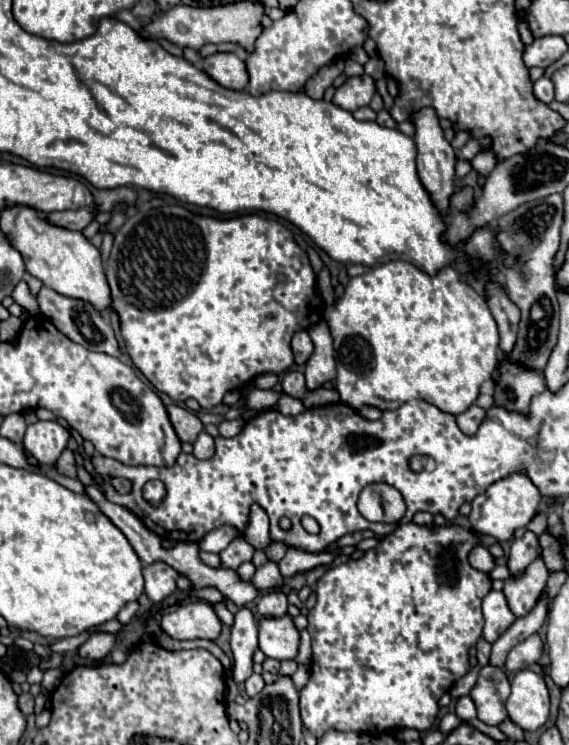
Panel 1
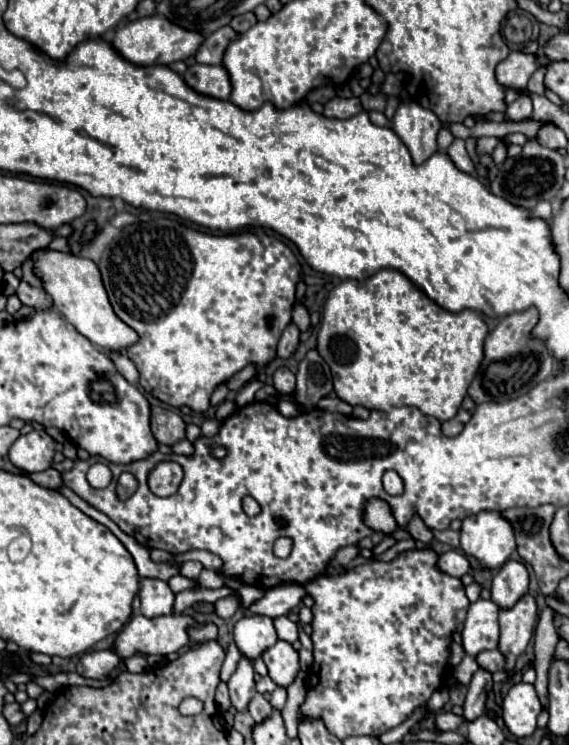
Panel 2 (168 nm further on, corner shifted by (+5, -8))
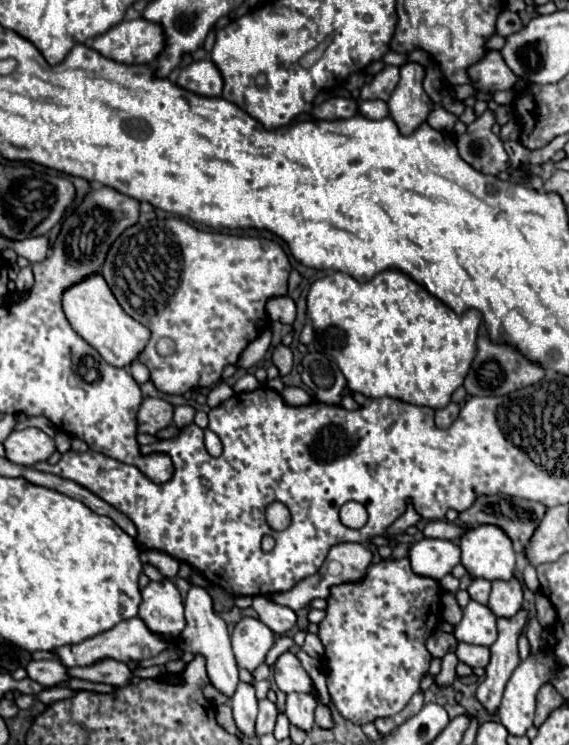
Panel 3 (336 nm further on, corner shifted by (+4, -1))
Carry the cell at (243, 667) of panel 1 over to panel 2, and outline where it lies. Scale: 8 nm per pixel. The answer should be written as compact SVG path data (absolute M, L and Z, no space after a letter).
M240 659L236 673L228 681L230 687L230 701L236 711L246 711L248 709L248 699L256 695L256 685L254 685L254 669L248 659Z

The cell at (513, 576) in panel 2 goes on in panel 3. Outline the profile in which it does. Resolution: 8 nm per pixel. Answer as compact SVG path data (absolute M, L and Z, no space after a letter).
M517 576L511 580L493 580L491 582L491 596L489 596L489 608L495 616L509 618L513 616L523 602L523 588Z

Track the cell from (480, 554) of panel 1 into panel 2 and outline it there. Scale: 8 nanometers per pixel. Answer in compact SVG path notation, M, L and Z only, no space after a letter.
M446 551L438 555L438 563L436 567L440 567L440 571L444 571L446 575L452 577L462 577L468 573L470 569L470 561L466 559L466 555L456 553L456 551Z

